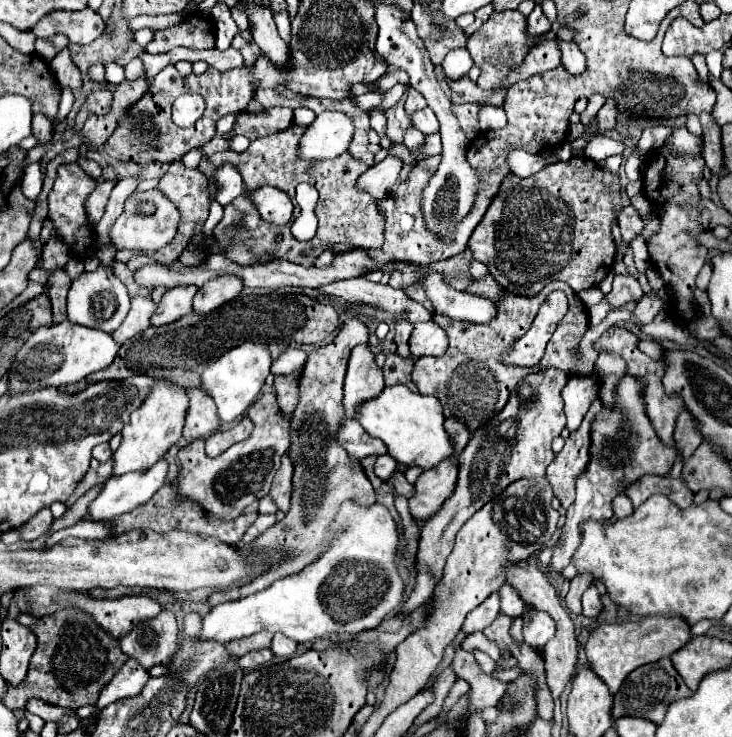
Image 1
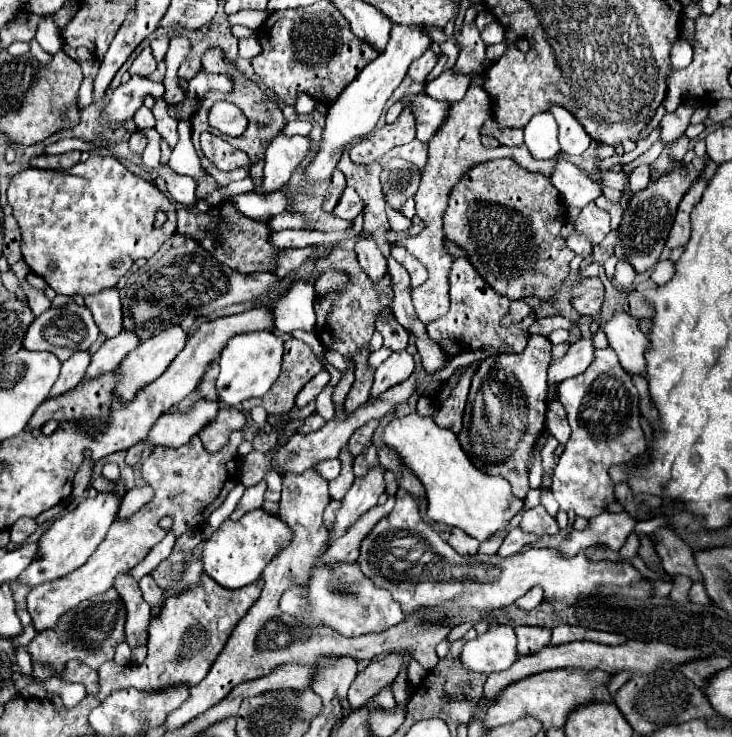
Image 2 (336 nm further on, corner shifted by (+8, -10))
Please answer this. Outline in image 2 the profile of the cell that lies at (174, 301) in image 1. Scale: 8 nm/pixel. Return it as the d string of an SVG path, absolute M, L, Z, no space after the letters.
M121 330L121 334L117 334L113 338L107 338L105 344L93 354L89 370L87 370L83 380L89 380L89 378L101 376L109 370L115 370L123 362L123 358L131 350L137 348L137 344L139 344L139 338L133 330Z

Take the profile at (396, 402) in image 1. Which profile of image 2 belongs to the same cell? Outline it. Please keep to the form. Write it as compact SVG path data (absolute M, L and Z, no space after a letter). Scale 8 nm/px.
M411 412L409 416L391 420L383 430L383 444L397 452L401 462L421 480L427 494L427 518L431 522L461 528L483 542L503 530L525 506L523 500L511 494L509 482L479 472L461 450L457 436L451 430L439 428L431 416Z

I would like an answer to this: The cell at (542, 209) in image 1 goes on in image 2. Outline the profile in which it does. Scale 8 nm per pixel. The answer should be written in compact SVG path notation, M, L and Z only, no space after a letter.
M499 158L483 162L471 168L451 190L449 206L443 216L443 234L445 240L457 244L465 250L465 256L473 268L489 282L489 286L509 300L521 300L529 296L551 298L569 276L569 262L575 258L575 252L567 248L561 238L561 226L565 224L567 208L561 200L559 190L543 174L533 174L521 168L511 158Z

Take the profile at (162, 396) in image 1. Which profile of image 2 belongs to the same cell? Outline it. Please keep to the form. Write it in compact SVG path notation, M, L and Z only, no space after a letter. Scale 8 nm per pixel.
M115 480L115 492L99 492L97 496L93 498L87 498L83 500L75 510L67 512L65 516L57 518L51 528L39 538L39 554L41 554L41 562L35 562L31 564L21 576L19 580L23 584L29 584L29 586L37 586L37 584L43 584L47 580L55 580L55 578L61 578L61 576L67 576L69 572L77 570L79 566L83 566L89 556L97 550L97 546L105 540L107 532L109 532L109 526L115 522L115 516L121 508L119 502L123 502L123 496L127 492L125 488L125 480Z

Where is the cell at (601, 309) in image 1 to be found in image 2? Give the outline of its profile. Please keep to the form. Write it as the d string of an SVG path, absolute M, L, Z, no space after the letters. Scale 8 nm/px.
M525 300L511 302L511 314L501 320L501 326L511 326L511 322L517 322L517 320L525 318L529 312L531 312L531 306Z

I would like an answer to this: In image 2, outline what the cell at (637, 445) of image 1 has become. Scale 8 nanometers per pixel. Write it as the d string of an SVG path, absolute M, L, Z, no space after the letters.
M613 348L597 350L595 362L579 376L567 378L559 386L559 402L565 406L571 426L571 438L565 446L565 452L559 458L557 470L553 472L551 492L563 512L575 512L575 516L593 518L607 512L607 506L615 502L615 482L609 476L609 468L613 464L621 464L633 460L637 454L647 450L645 434L641 428L641 412L639 412L639 394L631 380L631 376L621 368L619 358Z

